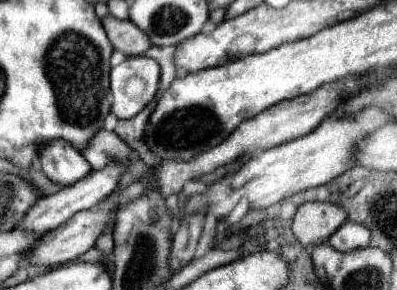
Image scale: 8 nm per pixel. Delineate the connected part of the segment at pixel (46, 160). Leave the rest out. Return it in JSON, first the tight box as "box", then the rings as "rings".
{"box":[38,141,92,185],"rings":[[[50,141],[38,149],[38,163],[48,179],[60,185],[72,185],[92,169],[86,159],[66,141]]]}

